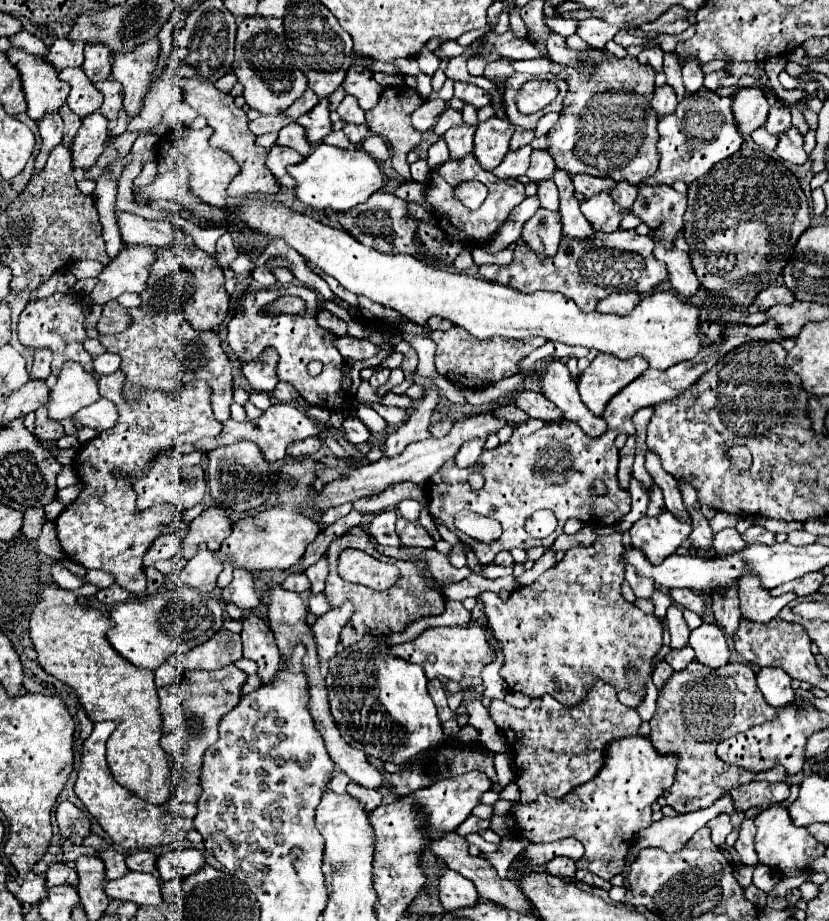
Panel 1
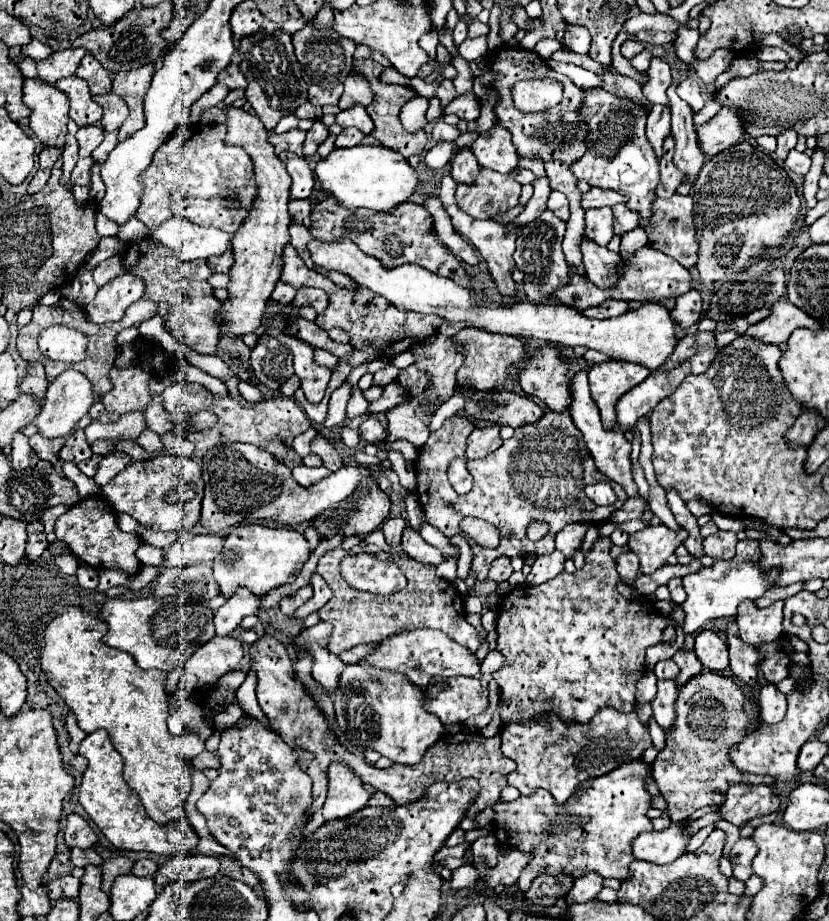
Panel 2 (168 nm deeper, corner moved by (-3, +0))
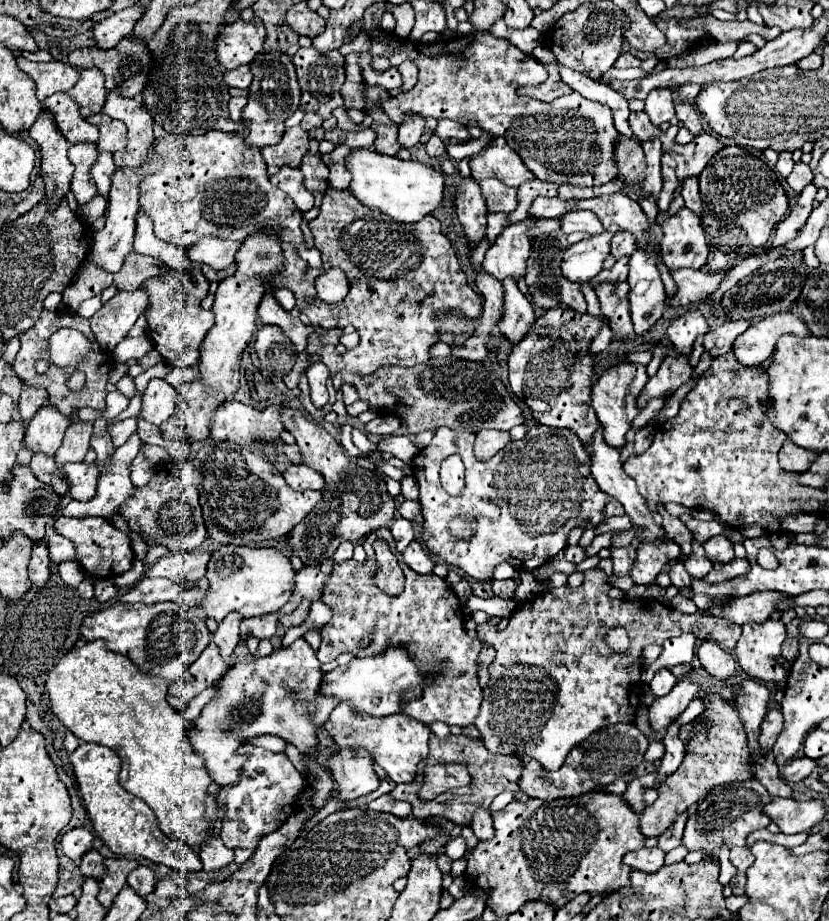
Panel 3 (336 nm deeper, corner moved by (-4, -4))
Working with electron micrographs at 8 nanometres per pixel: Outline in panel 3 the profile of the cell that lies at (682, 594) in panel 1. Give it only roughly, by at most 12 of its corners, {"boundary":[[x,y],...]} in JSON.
{"boundary":[[683,564],[671,566],[671,584],[689,598],[691,576]]}

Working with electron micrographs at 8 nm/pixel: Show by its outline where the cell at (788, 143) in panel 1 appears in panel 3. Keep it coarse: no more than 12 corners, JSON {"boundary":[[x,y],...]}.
{"boundary":[[797,162],[787,182],[795,192],[801,192],[813,172],[805,162]]}

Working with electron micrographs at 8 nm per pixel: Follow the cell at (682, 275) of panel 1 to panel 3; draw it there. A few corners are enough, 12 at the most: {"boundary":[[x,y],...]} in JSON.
{"boundary":[[699,310],[671,320],[667,336],[677,352],[691,352],[707,320]]}

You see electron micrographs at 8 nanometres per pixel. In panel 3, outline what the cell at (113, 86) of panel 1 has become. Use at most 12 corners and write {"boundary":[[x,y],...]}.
{"boundary":[[103,110],[87,118],[101,132],[99,152],[117,152],[125,144],[125,124]]}

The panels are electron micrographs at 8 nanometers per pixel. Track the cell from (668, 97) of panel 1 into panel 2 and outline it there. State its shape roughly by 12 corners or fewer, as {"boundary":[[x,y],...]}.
{"boundary":[[656,104],[646,120],[646,138],[658,160],[670,136],[670,108]]}

